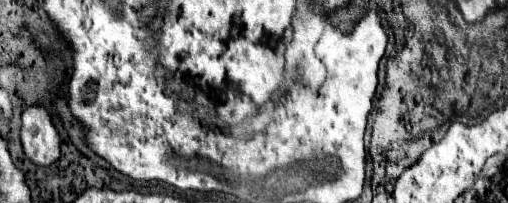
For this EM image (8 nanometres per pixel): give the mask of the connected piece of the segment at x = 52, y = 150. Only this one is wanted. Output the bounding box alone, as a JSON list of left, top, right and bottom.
[21,106,59,168]

